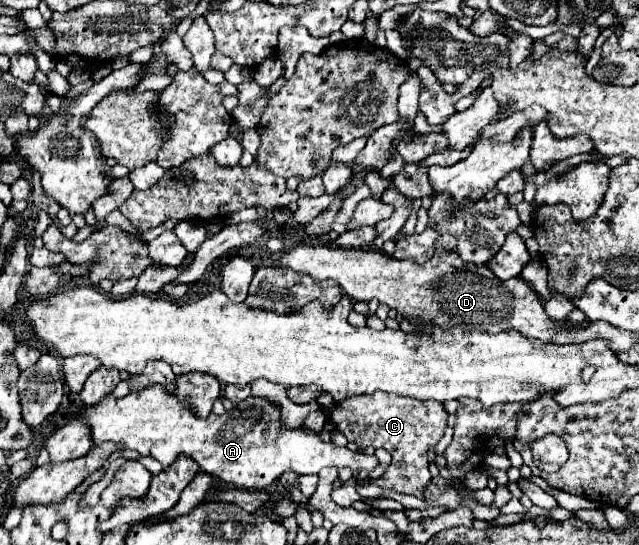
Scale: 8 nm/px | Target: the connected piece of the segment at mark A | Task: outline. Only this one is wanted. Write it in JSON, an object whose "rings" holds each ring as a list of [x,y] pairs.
{"rings":[[[150,385],[122,399],[108,395],[100,405],[82,409],[82,415],[92,427],[96,445],[114,441],[140,455],[152,455],[164,467],[168,467],[178,453],[186,453],[202,467],[202,473],[246,489],[266,489],[288,471],[296,475],[316,475],[324,467],[348,467],[356,475],[360,471],[372,471],[378,465],[376,455],[354,453],[348,447],[326,443],[318,433],[304,431],[302,427],[282,427],[278,405],[270,405],[268,399],[254,395],[240,401],[240,409],[234,407],[224,415],[210,413],[208,419],[200,419],[186,401],[178,401],[162,385]]]}

